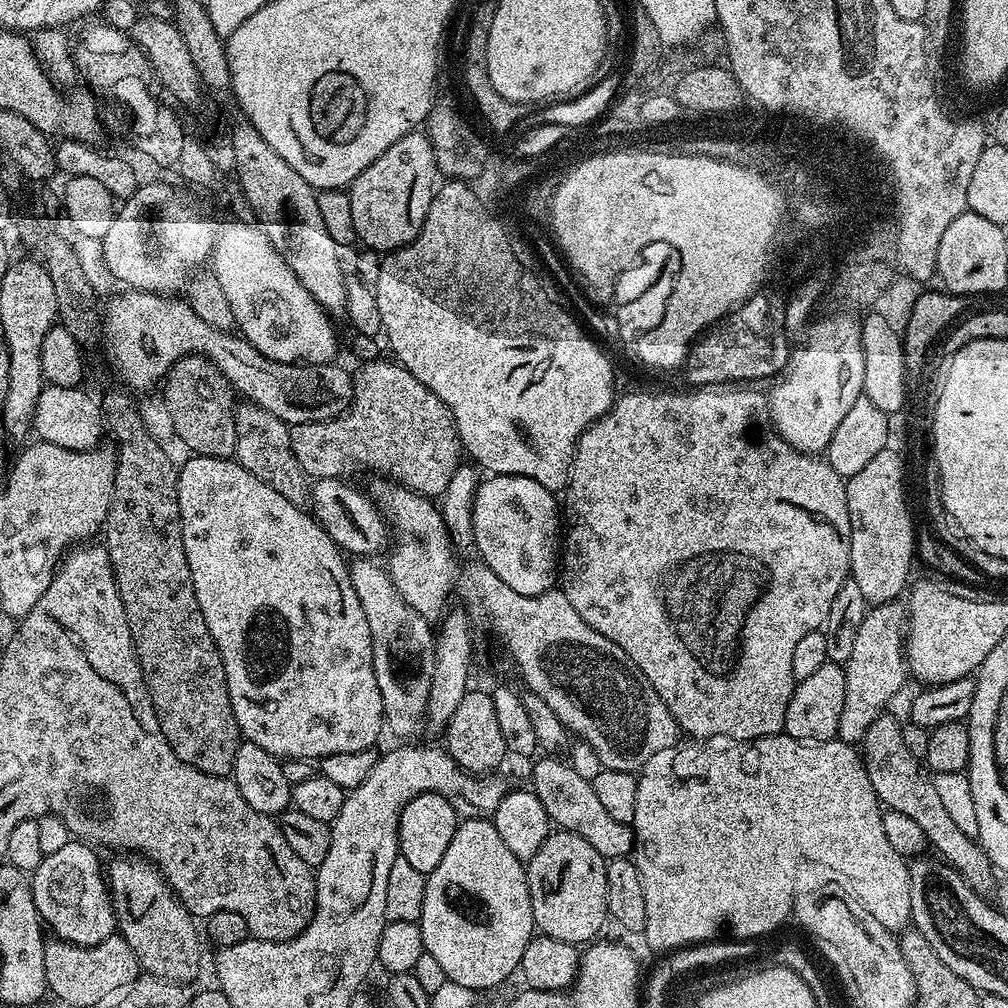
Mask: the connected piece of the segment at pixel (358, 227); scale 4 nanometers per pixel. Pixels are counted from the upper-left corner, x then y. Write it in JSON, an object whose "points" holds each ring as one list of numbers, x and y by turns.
{"points":[[423,131,407,132,390,150,366,166,347,189,348,212,357,238,379,254,405,248,422,230,437,184,438,171,430,140]]}

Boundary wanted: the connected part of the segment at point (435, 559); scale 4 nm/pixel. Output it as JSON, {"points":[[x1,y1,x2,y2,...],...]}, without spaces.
{"points":[[376,478,373,481,371,498,388,521,394,548,396,544,396,552,387,553,388,577,410,608,429,618,439,617,449,607,448,599,460,580,460,568,456,565,458,552,452,547,440,509,429,497,420,496,392,480]]}

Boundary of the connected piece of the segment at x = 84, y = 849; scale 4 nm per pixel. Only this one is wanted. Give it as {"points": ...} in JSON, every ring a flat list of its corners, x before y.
{"points":[[70,842,55,854,45,856,31,873,32,901,43,927,52,928,51,935,83,948,106,942,117,931,116,911,112,908,112,893,108,890,105,869,100,868,97,849,84,842]]}

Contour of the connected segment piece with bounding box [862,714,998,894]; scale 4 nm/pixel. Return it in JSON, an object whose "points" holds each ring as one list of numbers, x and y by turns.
{"points":[[891,714,879,716,875,722,871,723,870,730,866,730,862,741,862,755,864,769,870,774,870,786,874,786,874,794,880,799,881,805,889,812,906,814,906,818,911,818,922,830,925,841,931,847,933,844,940,851,937,852,939,859,949,864,975,892,989,894,988,892,994,891,996,876,998,877,997,869,992,867,990,858,984,853,979,843,973,837,962,834,962,830,958,830,958,826,950,819,946,806,942,806,942,798,938,798,935,779,922,767,922,761,914,758,914,754,910,754,906,742,902,742,901,721,896,721]]}

